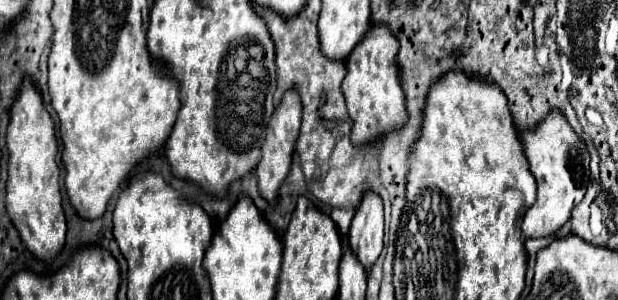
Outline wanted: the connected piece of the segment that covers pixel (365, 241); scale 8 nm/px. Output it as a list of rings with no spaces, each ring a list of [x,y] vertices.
[[[366,192],[348,234],[350,250],[358,262],[370,270],[384,248],[384,206],[376,192]]]

